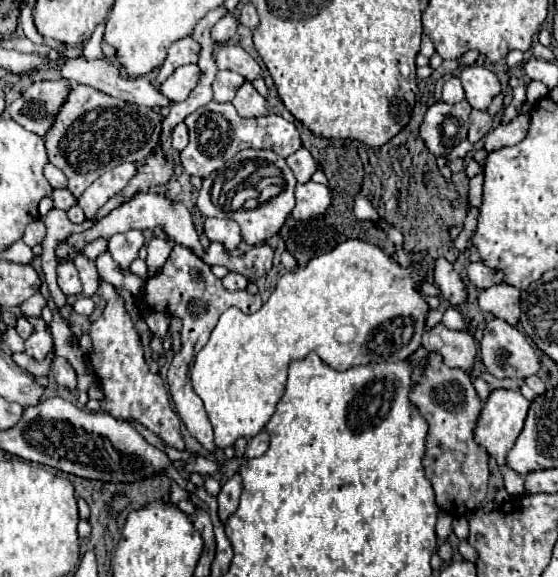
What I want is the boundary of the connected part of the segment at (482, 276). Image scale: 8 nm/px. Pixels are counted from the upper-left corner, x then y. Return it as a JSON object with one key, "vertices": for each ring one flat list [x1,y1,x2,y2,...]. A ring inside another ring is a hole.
{"vertices":[[471,263,467,275,469,275,469,281,471,281,475,287,479,287,479,289,487,289,487,287,491,287,491,285,499,285,499,283,505,281,501,269,489,269,489,267,483,265,483,263]]}

